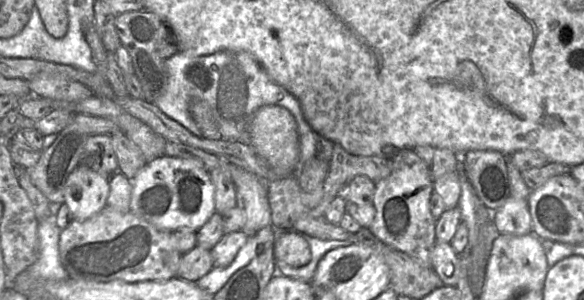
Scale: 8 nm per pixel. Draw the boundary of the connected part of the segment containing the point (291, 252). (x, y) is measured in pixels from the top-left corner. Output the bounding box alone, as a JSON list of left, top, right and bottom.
[274,232,311,267]

